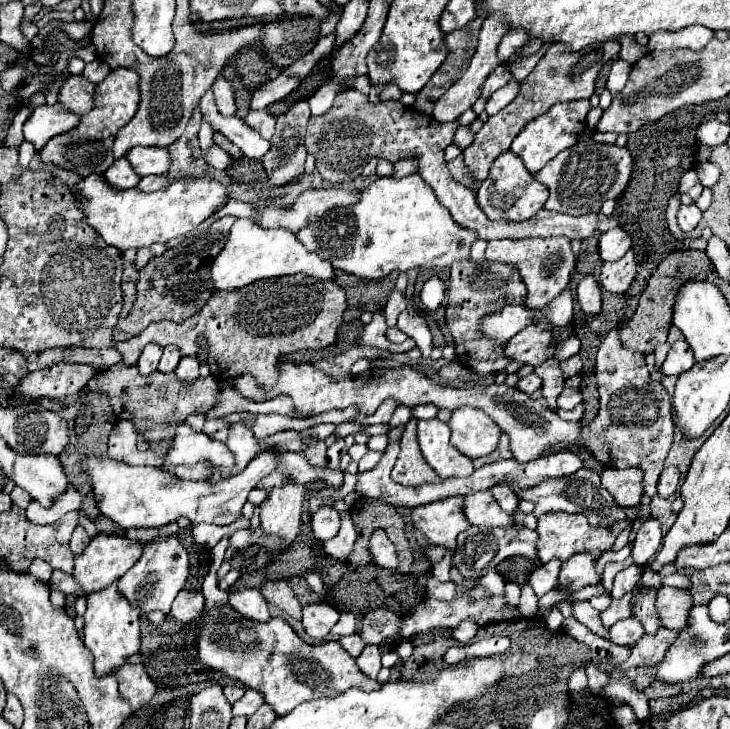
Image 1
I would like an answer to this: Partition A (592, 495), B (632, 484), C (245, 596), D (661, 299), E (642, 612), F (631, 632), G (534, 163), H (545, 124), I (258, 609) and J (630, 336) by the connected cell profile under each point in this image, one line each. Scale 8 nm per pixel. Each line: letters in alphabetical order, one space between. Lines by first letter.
A
B
C I
D J
E
F
G H

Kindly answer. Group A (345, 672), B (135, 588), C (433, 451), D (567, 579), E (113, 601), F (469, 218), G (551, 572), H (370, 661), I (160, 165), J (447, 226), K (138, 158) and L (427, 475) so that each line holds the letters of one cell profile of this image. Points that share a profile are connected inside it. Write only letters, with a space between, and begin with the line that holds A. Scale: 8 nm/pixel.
A
B
C
D
E
F
G
H
I K
J
L

